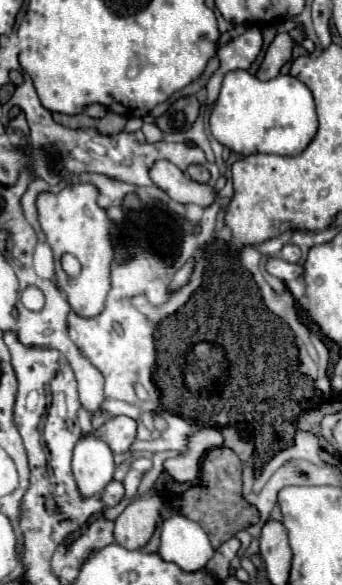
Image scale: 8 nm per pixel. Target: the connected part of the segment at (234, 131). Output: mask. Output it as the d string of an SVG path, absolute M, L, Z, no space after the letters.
M232 70L224 76L220 96L212 108L210 130L220 144L242 156L252 152L300 154L316 134L314 100L310 90L290 74L263 82L246 70Z

